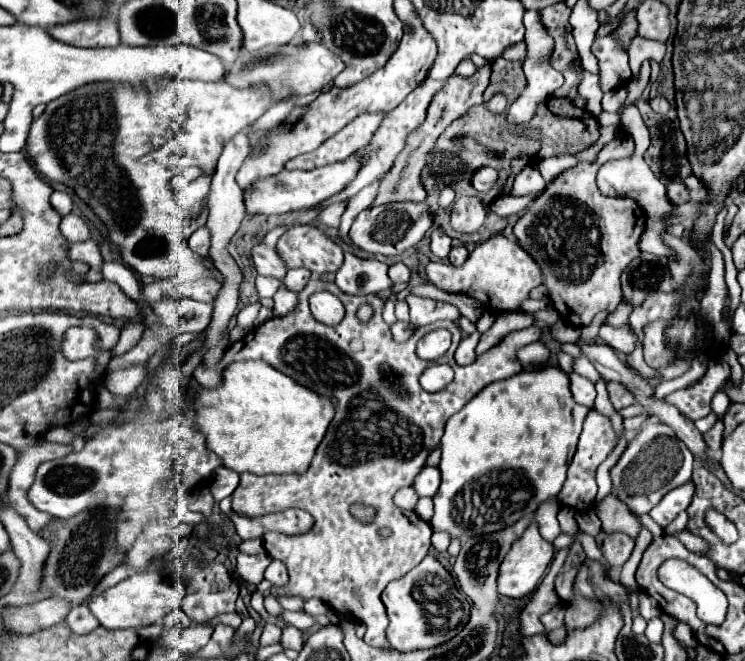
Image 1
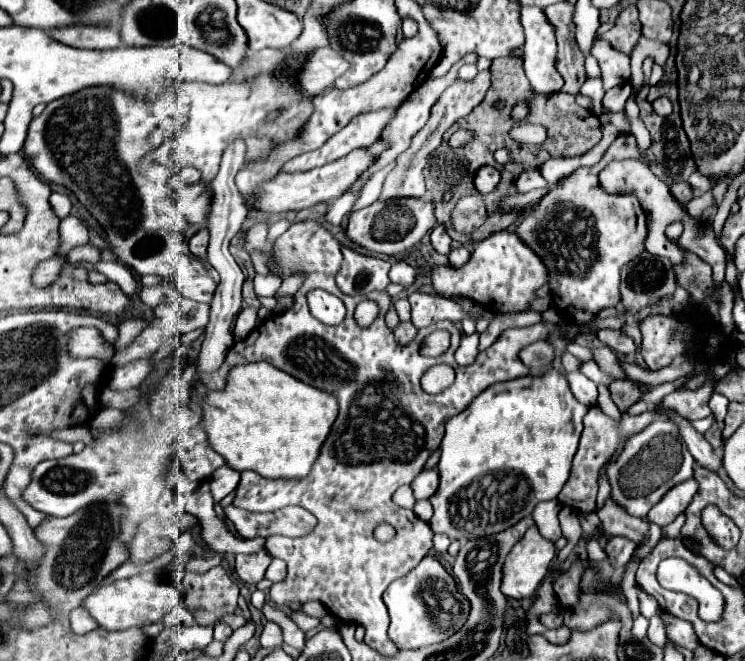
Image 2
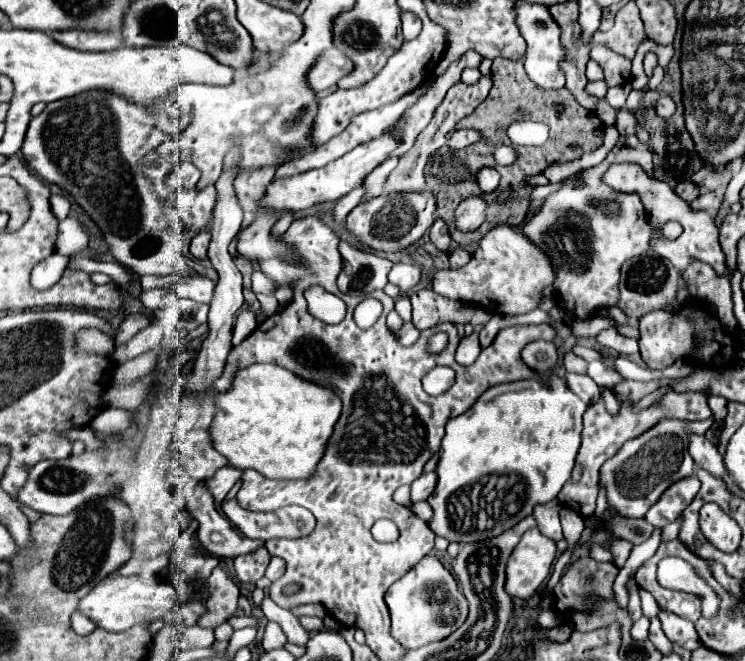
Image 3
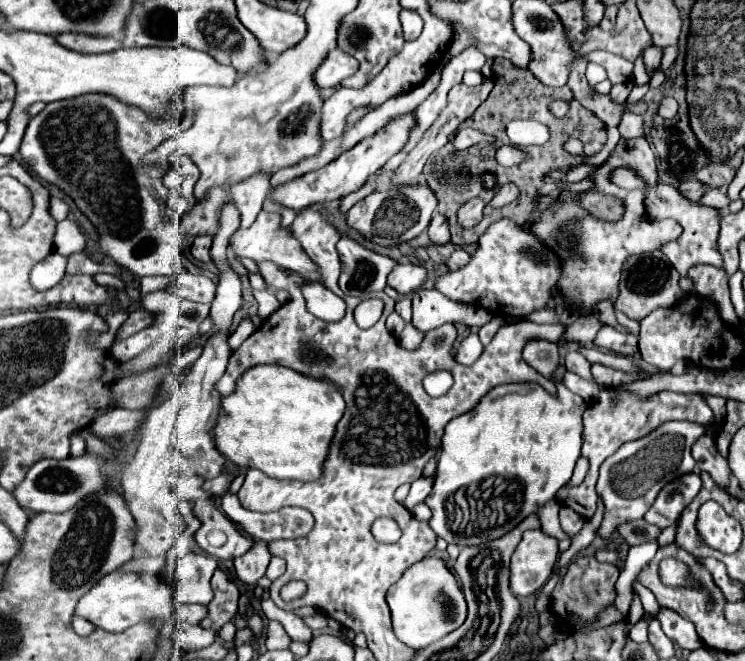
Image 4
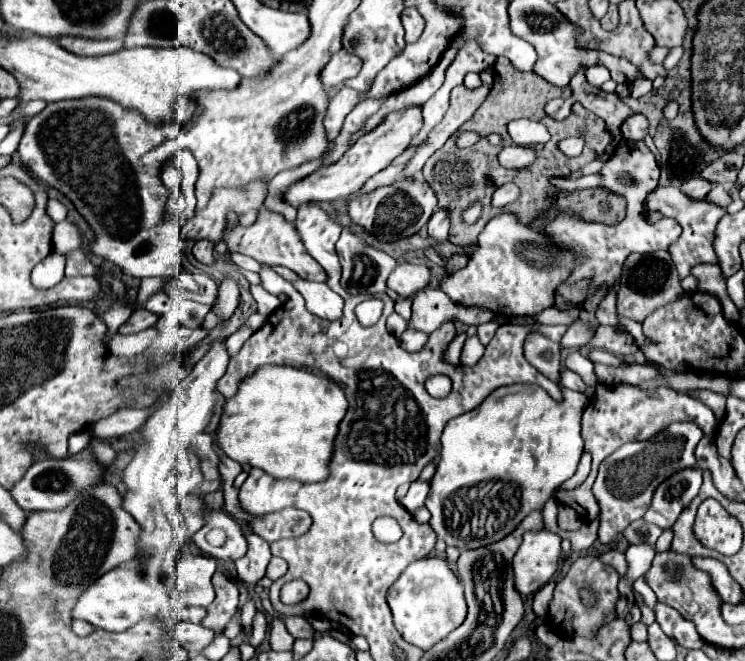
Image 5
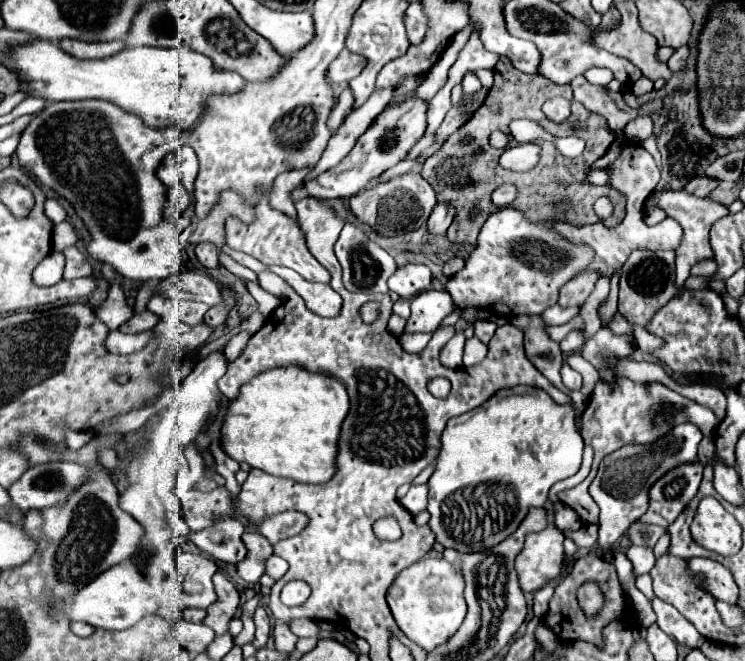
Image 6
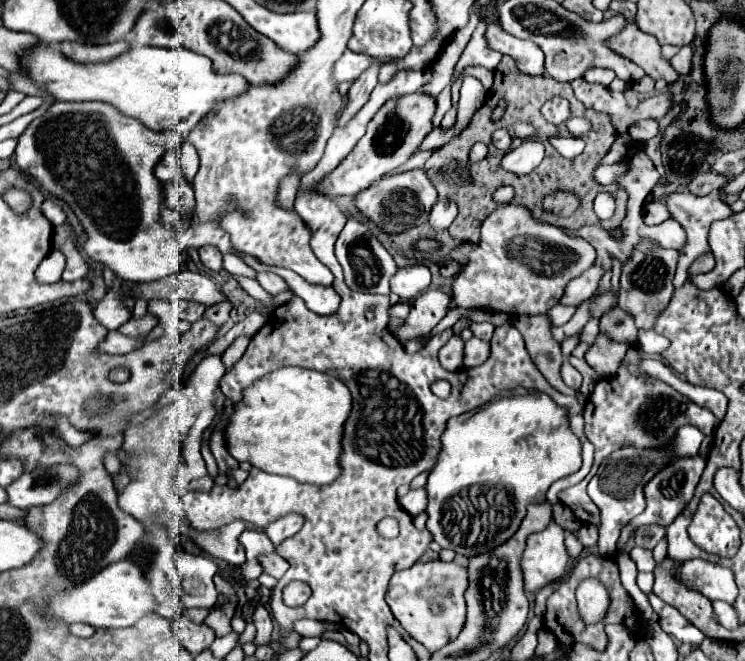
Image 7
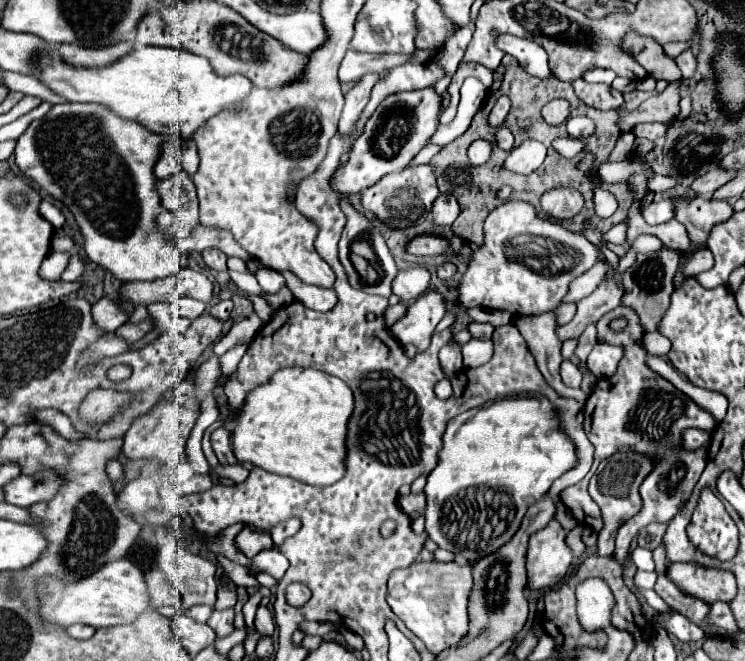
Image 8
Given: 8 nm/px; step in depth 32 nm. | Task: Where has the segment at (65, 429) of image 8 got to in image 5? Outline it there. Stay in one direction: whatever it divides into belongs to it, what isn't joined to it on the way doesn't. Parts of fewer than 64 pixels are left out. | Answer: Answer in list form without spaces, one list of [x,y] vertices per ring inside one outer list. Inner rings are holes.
[[[76,432],[76,434],[70,434],[70,454],[80,454],[86,446],[88,446],[88,432]]]

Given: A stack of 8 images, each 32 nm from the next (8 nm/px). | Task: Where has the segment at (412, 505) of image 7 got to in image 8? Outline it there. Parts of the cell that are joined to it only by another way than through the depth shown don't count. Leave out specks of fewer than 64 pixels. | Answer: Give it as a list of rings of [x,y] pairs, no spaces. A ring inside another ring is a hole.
[[[410,492],[408,496],[402,496],[398,498],[398,506],[406,512],[406,514],[414,514],[414,512],[422,512],[424,510],[424,504],[426,504],[426,494],[424,492]]]

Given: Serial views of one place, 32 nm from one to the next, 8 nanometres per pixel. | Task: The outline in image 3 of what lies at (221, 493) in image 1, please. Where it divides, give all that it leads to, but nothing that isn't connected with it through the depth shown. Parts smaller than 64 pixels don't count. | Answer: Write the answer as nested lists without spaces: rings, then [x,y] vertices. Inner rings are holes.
[[[224,466],[224,468],[220,468],[220,470],[214,474],[214,478],[210,478],[210,480],[206,482],[208,490],[212,492],[212,496],[214,496],[214,500],[216,500],[218,504],[226,498],[226,494],[228,494],[228,492],[232,490],[232,486],[240,480],[240,476],[242,476],[240,470],[232,468],[232,466]]]

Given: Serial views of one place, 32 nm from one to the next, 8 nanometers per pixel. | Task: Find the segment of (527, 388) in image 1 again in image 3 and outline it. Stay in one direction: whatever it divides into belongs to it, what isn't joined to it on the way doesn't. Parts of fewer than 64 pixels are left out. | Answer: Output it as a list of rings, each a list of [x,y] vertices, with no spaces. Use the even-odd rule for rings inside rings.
[[[548,374],[546,384],[540,380],[518,380],[488,388],[466,414],[460,414],[446,424],[446,436],[440,446],[438,484],[428,498],[434,516],[428,522],[434,534],[450,542],[478,542],[512,528],[522,518],[530,516],[536,504],[550,502],[570,480],[574,458],[580,448],[582,418],[587,405],[564,384],[564,378]]]

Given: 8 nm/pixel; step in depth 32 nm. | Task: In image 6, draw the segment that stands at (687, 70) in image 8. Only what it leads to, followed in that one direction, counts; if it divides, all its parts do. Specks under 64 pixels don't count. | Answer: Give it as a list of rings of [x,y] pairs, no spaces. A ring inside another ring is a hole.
[[[682,46],[682,48],[674,50],[674,54],[670,56],[670,60],[666,62],[666,64],[668,64],[668,68],[670,68],[670,70],[680,70],[680,68],[682,68],[682,64],[684,64],[686,52],[688,52],[688,48],[686,48],[686,46]]]

